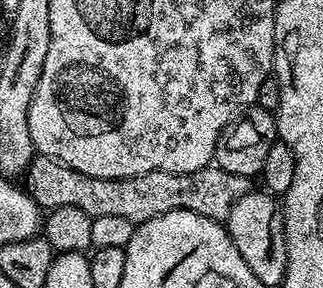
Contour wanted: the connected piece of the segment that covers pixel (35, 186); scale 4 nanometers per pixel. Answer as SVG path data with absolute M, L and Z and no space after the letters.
M43 156L33 157L22 182L41 211L49 212L70 205L82 209L92 219L123 216L137 224L175 210L198 212L198 216L224 224L230 216L232 203L246 196L254 186L253 179L231 174L215 164L206 165L198 172L146 172L129 178L99 178L74 172L74 168Z

